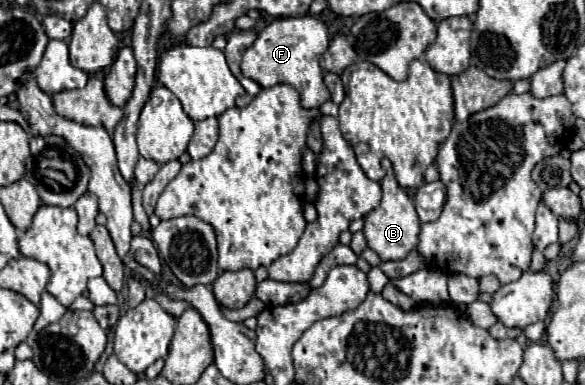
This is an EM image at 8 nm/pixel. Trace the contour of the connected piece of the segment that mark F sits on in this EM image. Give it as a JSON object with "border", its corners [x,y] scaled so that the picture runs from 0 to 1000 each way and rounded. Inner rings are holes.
{"border":[[[485,44],[455,65],[427,127],[414,148],[414,195],[438,210],[444,226],[468,226],[479,216],[499,221],[513,247],[513,273],[520,283],[544,283],[564,257],[564,236],[550,210],[547,143],[561,127],[561,75],[557,65],[533,44]]]}

